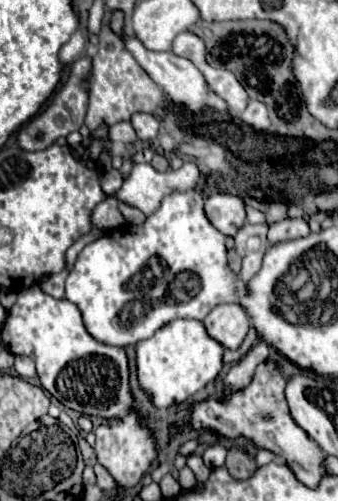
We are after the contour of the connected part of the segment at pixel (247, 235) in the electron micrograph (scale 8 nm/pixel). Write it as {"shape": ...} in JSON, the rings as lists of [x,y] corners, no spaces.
{"shape":[[[247,223],[239,229],[235,235],[235,251],[243,259],[243,269],[239,273],[243,283],[249,283],[259,273],[267,249],[267,225]]]}

